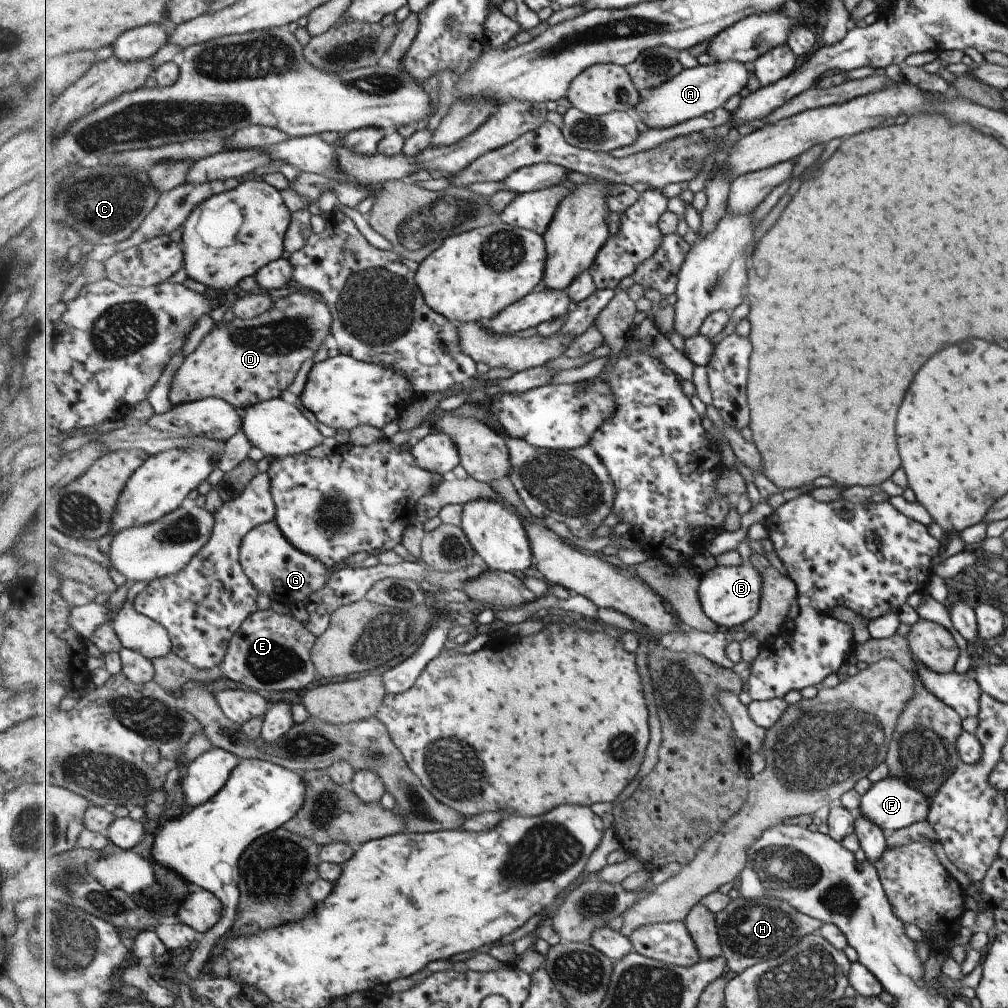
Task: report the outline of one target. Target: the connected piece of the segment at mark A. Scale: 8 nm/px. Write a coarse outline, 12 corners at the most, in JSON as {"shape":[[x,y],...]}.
{"shape":[[740,62],[685,69],[633,108],[646,128],[713,113],[747,88]]}

